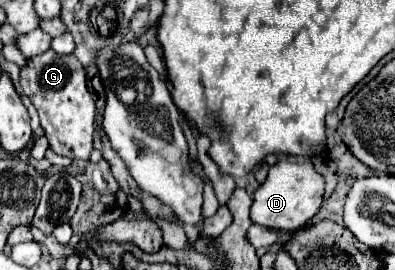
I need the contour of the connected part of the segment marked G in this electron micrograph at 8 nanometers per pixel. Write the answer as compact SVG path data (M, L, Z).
M46 50L40 56L28 58L26 66L20 68L20 86L40 114L40 126L46 132L50 150L60 156L88 160L94 148L92 134L96 104L86 88L84 66L76 60L76 56L60 56L54 50Z

